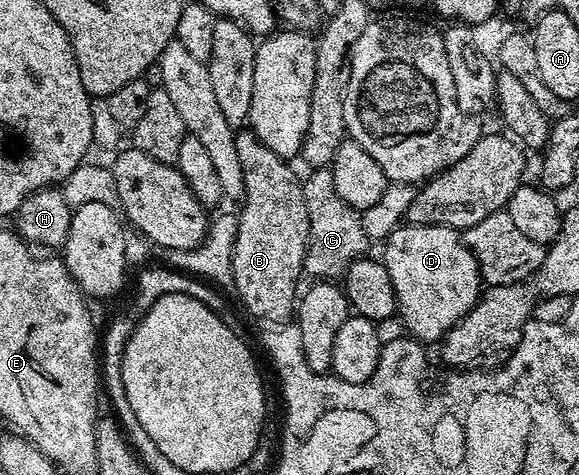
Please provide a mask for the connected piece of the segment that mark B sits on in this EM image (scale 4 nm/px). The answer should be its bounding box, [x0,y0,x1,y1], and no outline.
[231,131,310,323]

